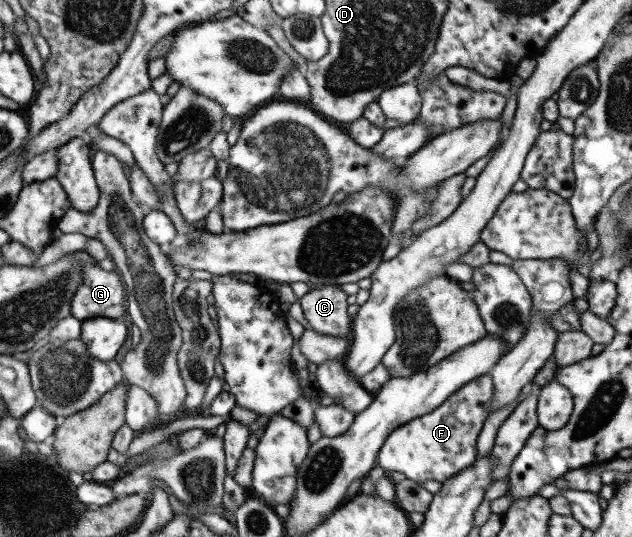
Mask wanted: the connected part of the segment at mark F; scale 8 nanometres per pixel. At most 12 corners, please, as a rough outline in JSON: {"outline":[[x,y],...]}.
{"outline":[[492,378],[390,432],[375,464],[440,483],[474,461]]}

